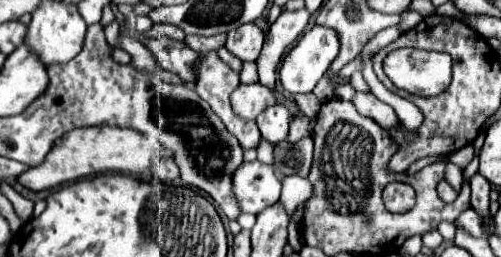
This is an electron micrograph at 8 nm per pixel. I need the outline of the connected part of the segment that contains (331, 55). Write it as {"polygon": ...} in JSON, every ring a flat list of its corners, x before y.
{"polygon":[[315,25,313,29,303,33,303,37,297,41,297,45,283,57,281,69,279,69,279,81,281,81,283,89,289,91,291,95,311,93,313,87,317,85,317,81,323,77,323,73,329,69,329,65,337,57,337,53,339,53,337,33,333,29,329,29,329,27]]}

